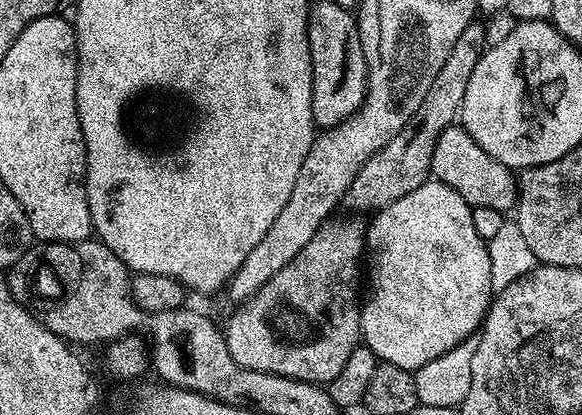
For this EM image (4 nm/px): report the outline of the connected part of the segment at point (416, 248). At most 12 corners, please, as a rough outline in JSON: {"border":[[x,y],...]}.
{"border":[[433,179],[373,214],[362,341],[416,371],[496,290],[474,209]]}

